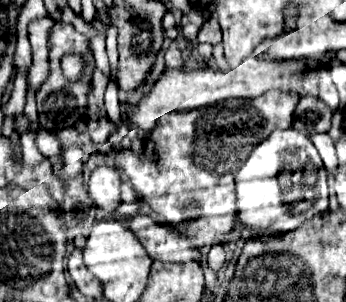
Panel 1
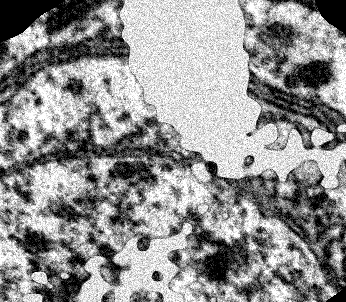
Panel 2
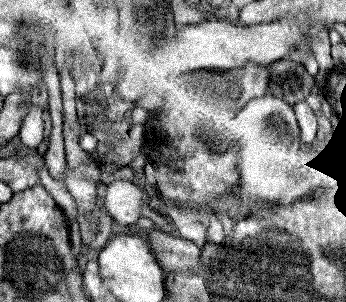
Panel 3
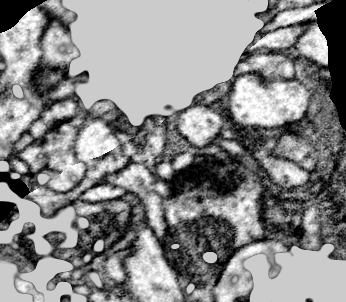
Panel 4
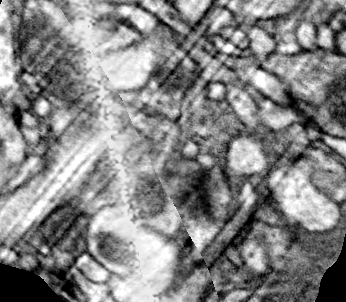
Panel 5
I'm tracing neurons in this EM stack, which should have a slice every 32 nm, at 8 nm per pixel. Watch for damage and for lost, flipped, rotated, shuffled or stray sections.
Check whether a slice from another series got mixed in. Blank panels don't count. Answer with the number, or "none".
2

